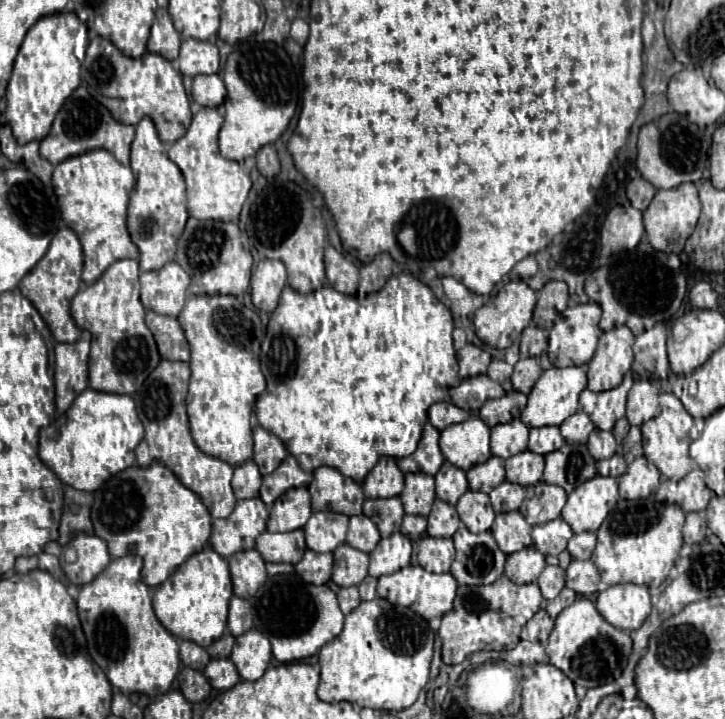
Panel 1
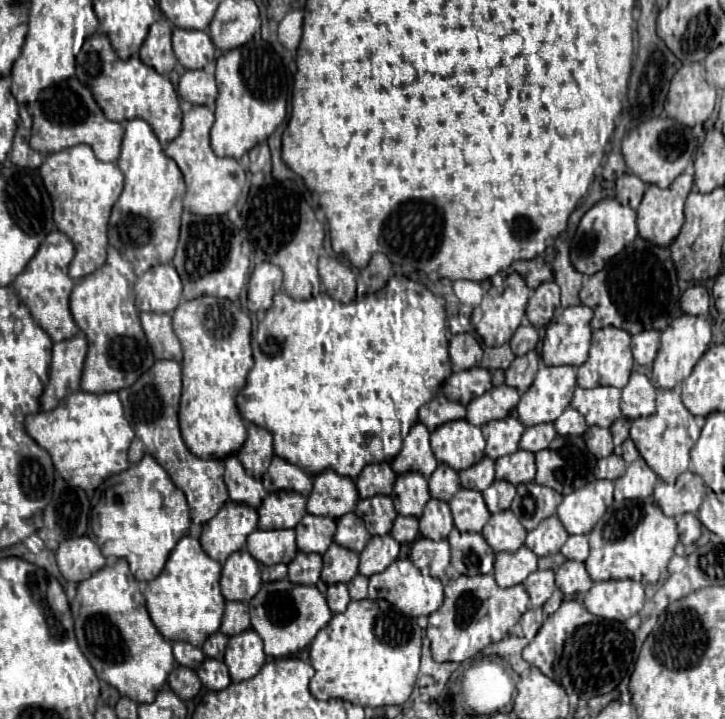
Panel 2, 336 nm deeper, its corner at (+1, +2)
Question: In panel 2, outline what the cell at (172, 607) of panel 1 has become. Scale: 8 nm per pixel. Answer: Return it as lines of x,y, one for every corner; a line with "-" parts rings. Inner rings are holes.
182,537
178,541
162,573
144,589
148,613
158,631
168,641
188,641
200,647
212,633
220,629
224,613
224,597
220,593
220,571
222,565
204,553
198,539

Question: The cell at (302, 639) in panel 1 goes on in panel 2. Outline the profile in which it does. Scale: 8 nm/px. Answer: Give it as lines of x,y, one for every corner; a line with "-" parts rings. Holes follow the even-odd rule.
288,579
264,583
256,597
250,601
252,629
264,641
264,653
272,657
288,657
302,651
332,619
326,597
314,585
296,585

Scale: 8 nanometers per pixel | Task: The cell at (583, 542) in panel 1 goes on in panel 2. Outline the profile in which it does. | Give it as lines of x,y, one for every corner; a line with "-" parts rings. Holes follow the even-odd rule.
570,535
560,553
566,559
586,561
586,557
588,557
588,537
586,535

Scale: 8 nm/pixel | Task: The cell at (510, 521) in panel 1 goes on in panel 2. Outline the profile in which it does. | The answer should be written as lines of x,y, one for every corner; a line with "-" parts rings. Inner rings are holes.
508,509
508,511
492,515
490,521
486,523
486,527
482,529
482,535
486,537
488,545
496,553
518,551
524,545
526,529
518,521
518,517
514,517
514,513

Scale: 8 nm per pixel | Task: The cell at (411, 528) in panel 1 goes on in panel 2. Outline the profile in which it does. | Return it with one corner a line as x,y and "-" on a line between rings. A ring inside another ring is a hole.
398,515
390,533
400,545
408,547
418,537
418,519
416,517
402,517

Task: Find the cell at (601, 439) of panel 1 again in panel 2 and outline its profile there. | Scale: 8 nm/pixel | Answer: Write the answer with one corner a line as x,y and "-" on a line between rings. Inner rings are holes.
588,427
588,431
584,433
586,445
590,449
592,455
600,457
608,457
614,451
614,443
612,443
612,433
610,429
602,429
602,427

